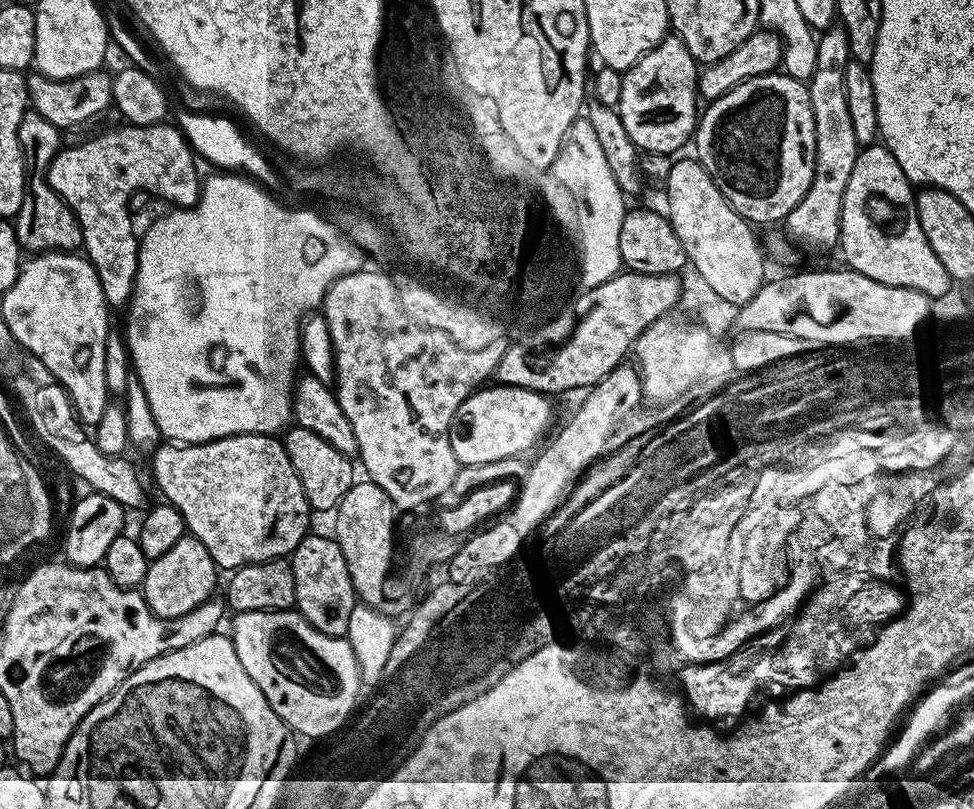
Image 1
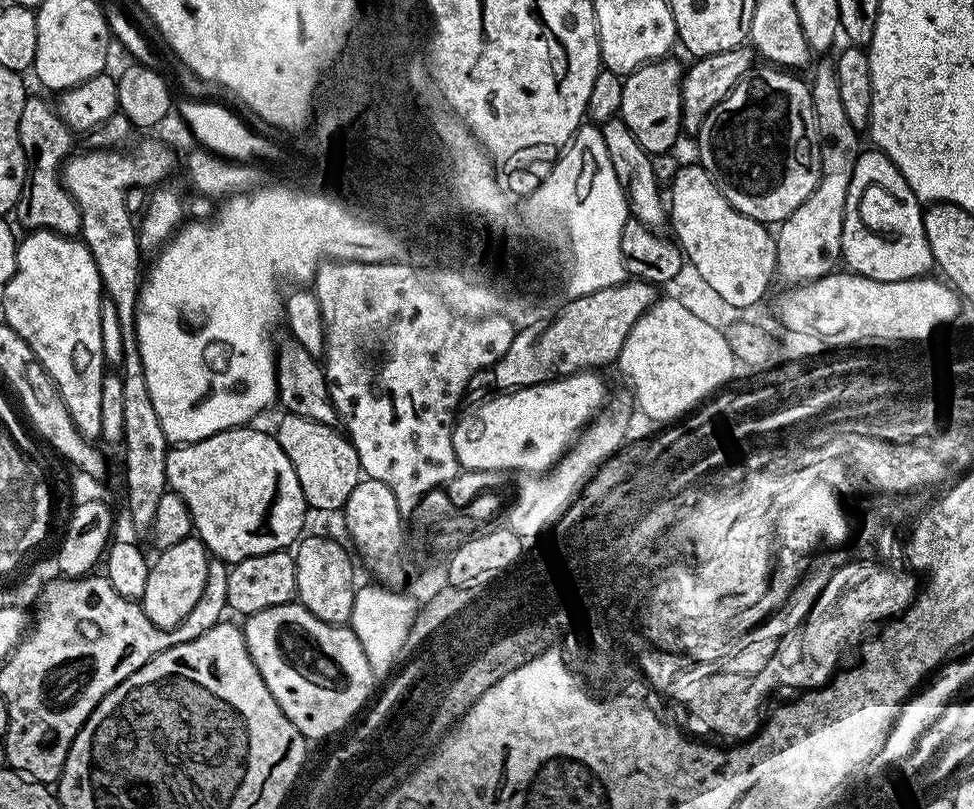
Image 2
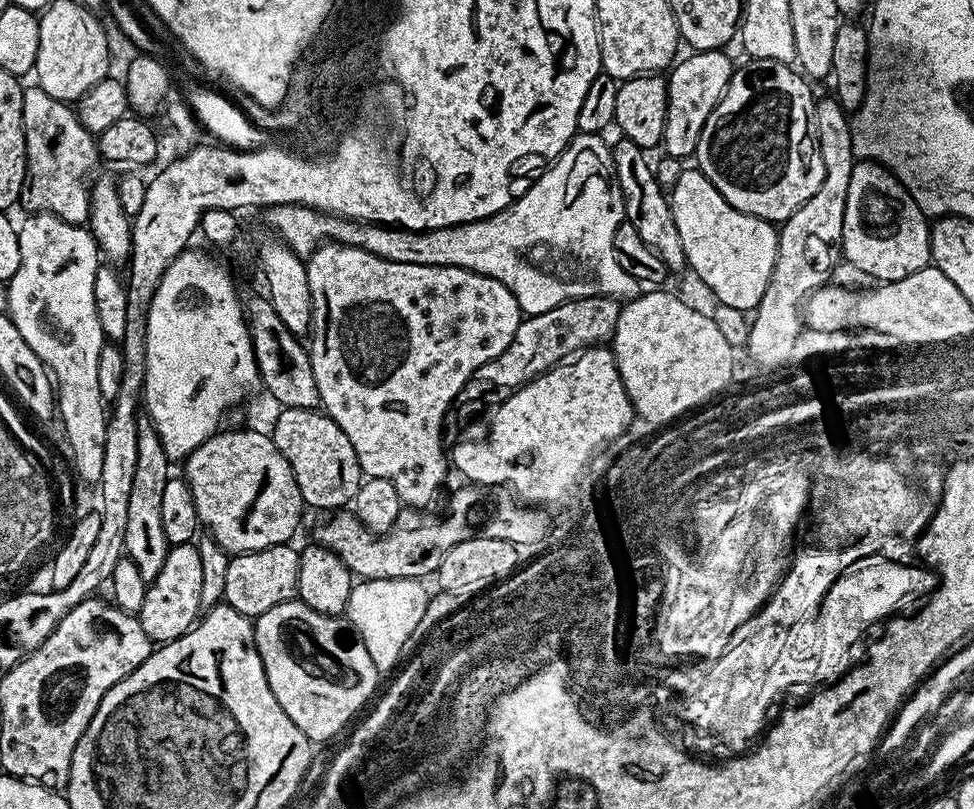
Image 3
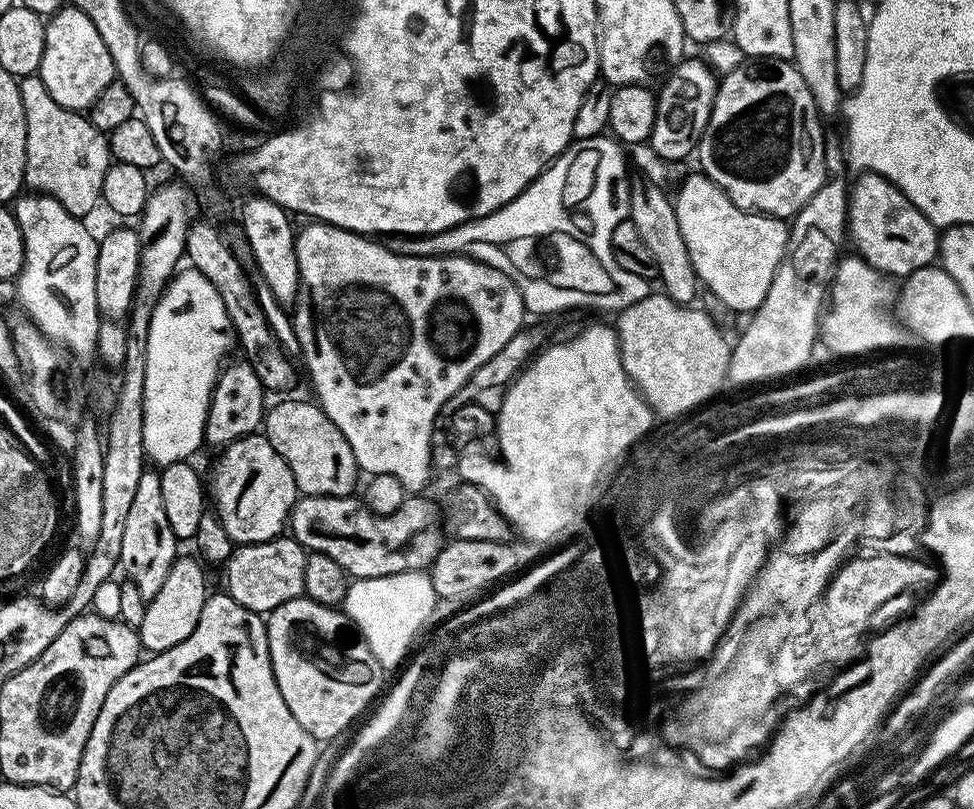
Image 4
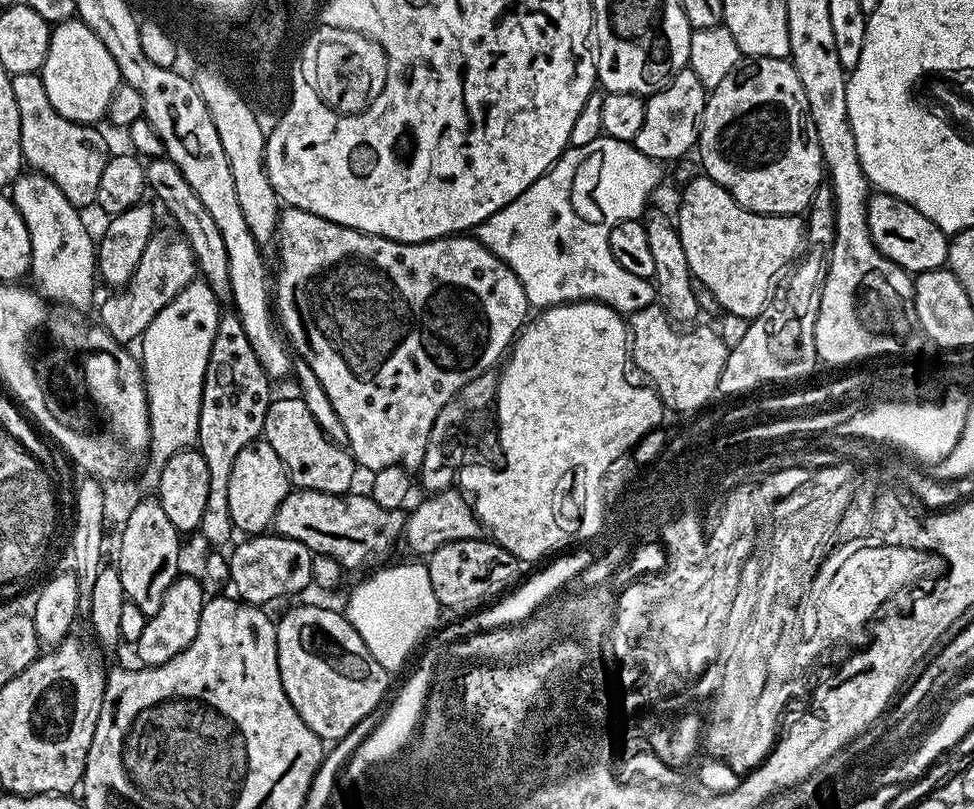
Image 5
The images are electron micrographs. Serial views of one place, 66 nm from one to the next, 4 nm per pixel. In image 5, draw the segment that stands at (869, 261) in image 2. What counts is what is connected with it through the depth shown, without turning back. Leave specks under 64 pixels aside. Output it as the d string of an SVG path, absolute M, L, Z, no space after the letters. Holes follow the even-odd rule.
M877 191L868 198L868 229L874 246L890 262L902 266L909 274L929 272L948 263L949 237L914 206L889 192Z

